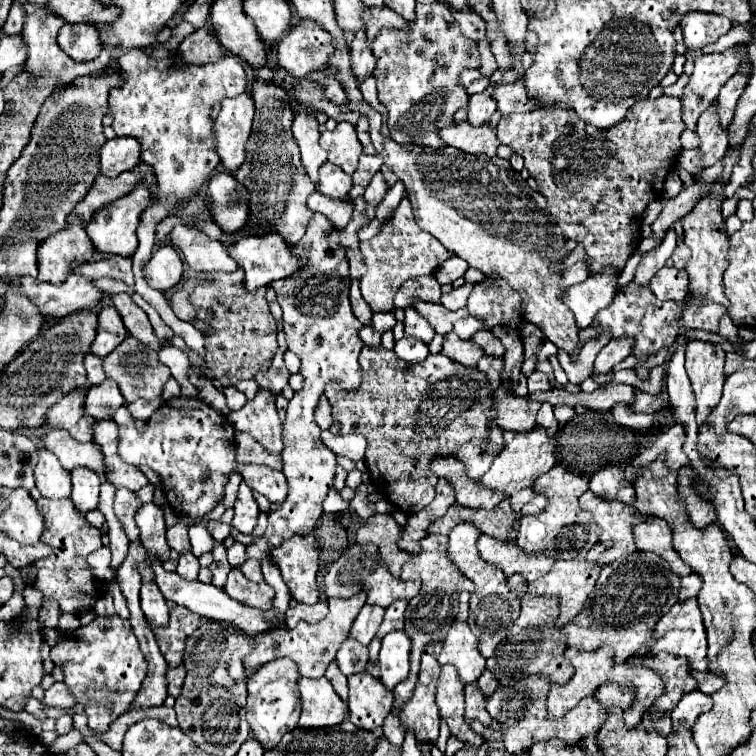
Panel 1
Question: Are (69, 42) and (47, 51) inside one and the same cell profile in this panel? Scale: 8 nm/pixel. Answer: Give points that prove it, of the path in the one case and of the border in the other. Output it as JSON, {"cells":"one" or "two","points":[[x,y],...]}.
{"cells":"two","points":[[63,23],[57,35],[57,45],[72,60],[86,63],[98,58],[103,51]]}

